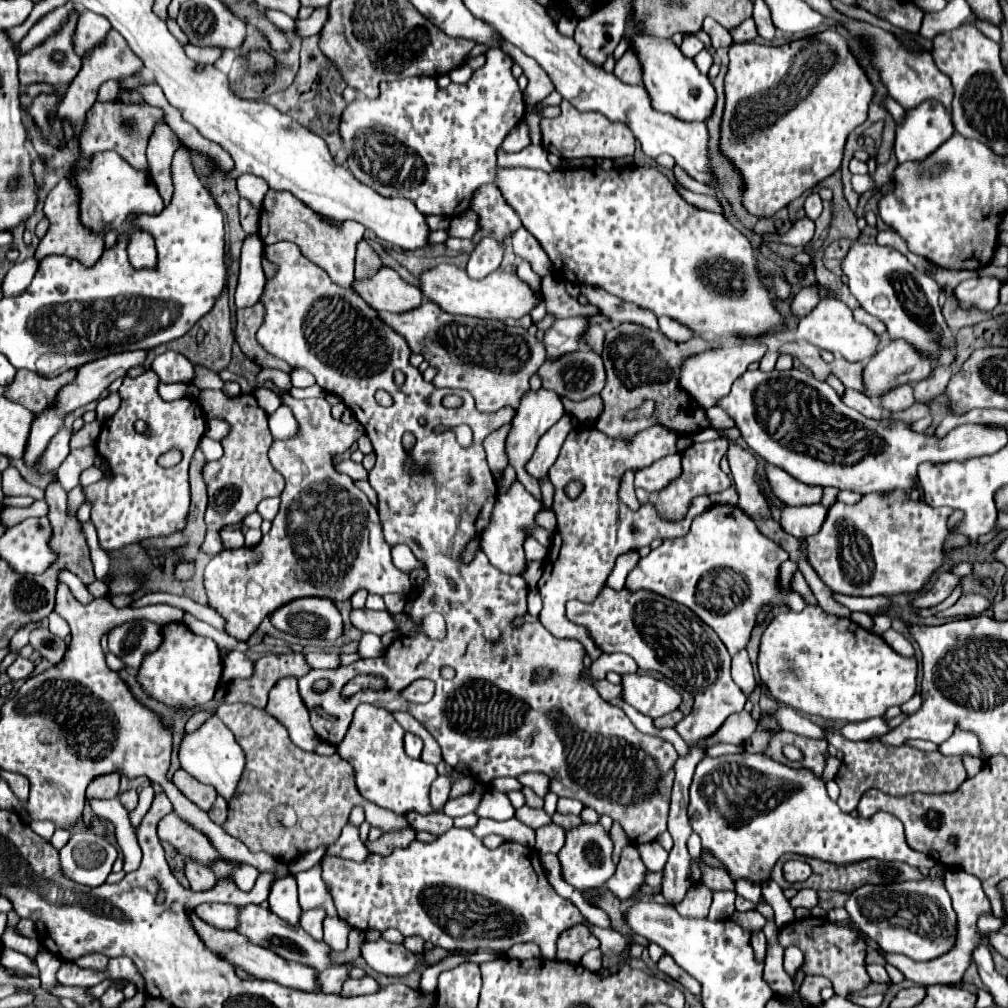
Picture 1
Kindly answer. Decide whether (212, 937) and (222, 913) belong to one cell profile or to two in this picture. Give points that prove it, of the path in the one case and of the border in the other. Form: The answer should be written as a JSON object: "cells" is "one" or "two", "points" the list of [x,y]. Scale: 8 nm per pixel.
{"cells":"two","points":[[193,910],[197,915],[199,915],[199,917],[202,920],[204,920],[204,922],[207,922],[212,926],[220,927],[221,929],[237,931]]}

